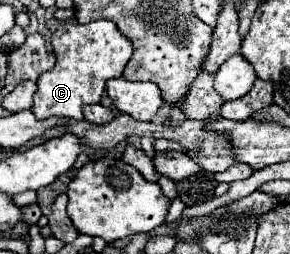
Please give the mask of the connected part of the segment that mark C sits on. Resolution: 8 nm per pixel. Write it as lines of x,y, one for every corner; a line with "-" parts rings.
95,20
91,24
63,22
51,36
51,50
57,62
37,80
39,90
35,94
33,114
37,120
45,120
51,116
83,120
81,106
99,104
105,92
105,82
123,74
123,68
133,54
133,44
119,32
119,28
111,20

